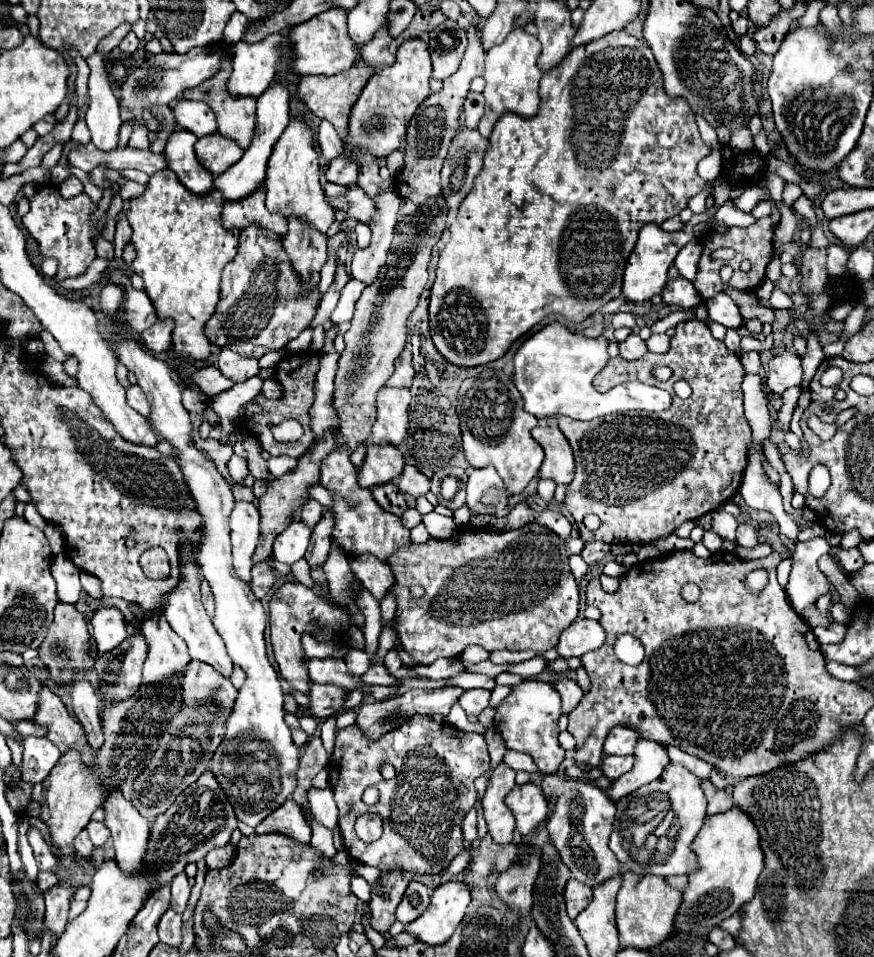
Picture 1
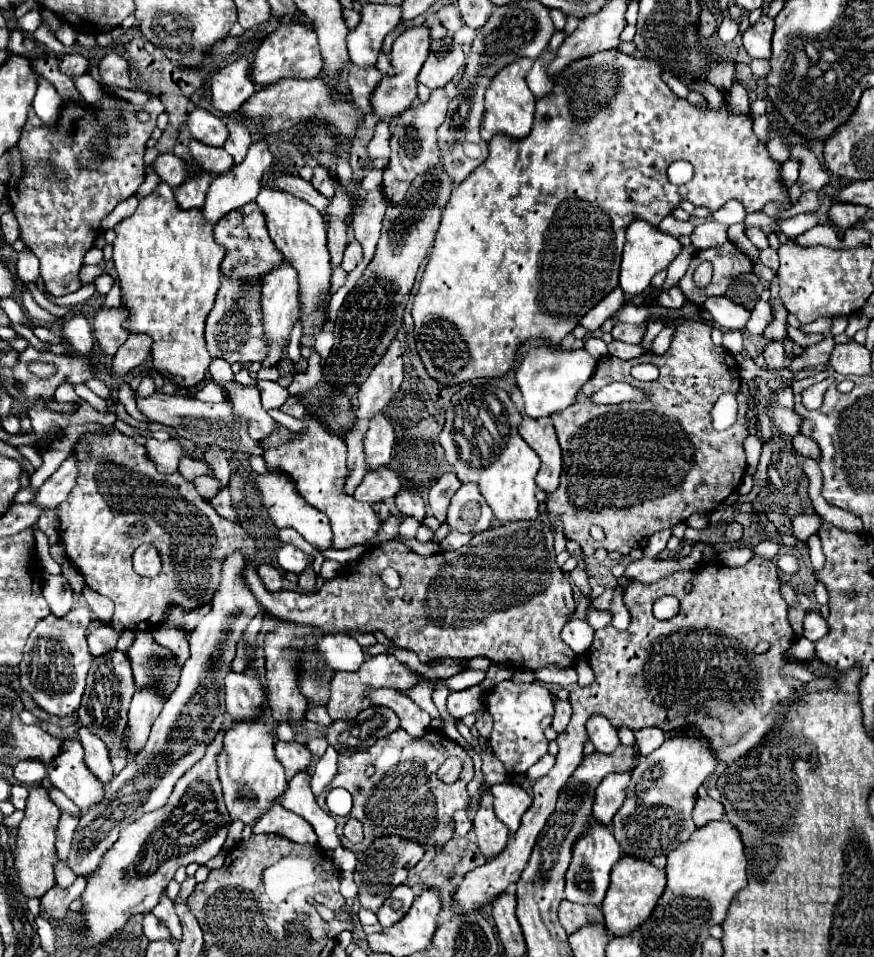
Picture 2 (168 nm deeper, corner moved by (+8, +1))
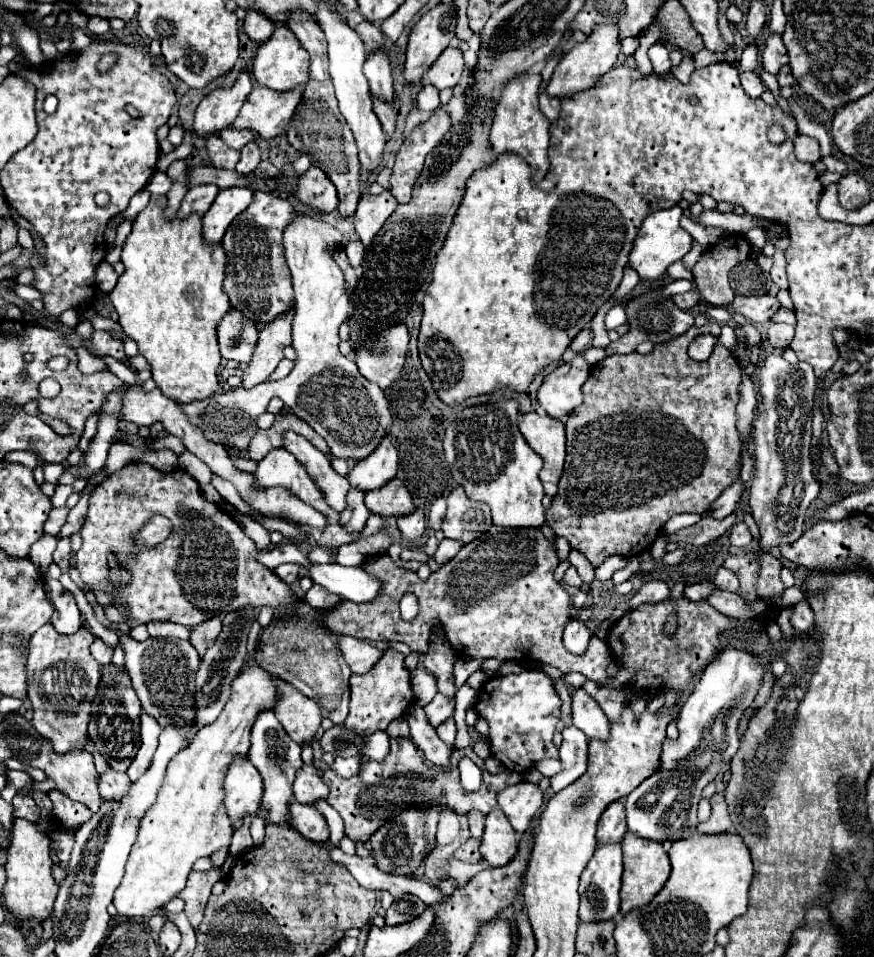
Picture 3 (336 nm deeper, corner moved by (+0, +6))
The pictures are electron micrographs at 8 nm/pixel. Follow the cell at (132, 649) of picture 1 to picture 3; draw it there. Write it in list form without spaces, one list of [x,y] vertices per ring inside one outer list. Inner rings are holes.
[[[113,663],[103,665],[97,695],[91,701],[89,737],[95,743],[95,749],[105,757],[105,761],[119,771],[127,771],[129,763],[139,751],[141,745],[139,713],[141,713],[141,701],[131,685],[131,677],[125,671],[125,667],[117,667]]]

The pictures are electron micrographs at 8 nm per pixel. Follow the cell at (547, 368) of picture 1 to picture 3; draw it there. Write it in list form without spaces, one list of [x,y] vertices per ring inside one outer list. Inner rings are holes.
[[[577,353],[573,361],[561,363],[553,373],[543,377],[537,399],[547,415],[559,419],[571,413],[583,401],[581,385],[587,381],[589,371],[591,365],[581,353]]]

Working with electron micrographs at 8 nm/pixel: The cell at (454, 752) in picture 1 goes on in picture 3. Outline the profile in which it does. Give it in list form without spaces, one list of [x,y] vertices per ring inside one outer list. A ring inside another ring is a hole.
[[[397,737],[391,739],[391,749],[389,755],[383,761],[373,761],[369,757],[361,757],[361,769],[355,777],[343,779],[335,775],[333,771],[323,773],[323,783],[329,787],[329,797],[327,801],[339,811],[339,815],[345,821],[345,835],[353,841],[367,843],[369,837],[385,825],[389,819],[395,815],[411,809],[411,807],[425,807],[425,805],[447,805],[453,809],[457,815],[465,815],[471,809],[481,809],[481,813],[489,813],[497,807],[497,793],[509,785],[515,785],[521,781],[521,775],[515,771],[501,771],[497,775],[491,775],[485,769],[483,759],[479,759],[473,753],[473,747],[465,749],[453,749],[451,753],[451,763],[455,763],[459,757],[467,755],[473,759],[473,763],[483,771],[483,785],[469,793],[461,787],[457,769],[443,769],[441,765],[427,763],[423,759],[423,753],[417,749],[417,745],[409,737]]]

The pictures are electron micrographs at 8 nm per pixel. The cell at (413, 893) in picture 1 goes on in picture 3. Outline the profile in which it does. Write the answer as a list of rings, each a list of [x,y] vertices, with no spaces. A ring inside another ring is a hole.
[[[405,893],[401,895],[399,899],[393,901],[393,905],[387,909],[387,915],[385,915],[385,923],[387,925],[397,925],[397,923],[405,923],[405,921],[413,921],[417,915],[421,915],[423,911],[427,909],[427,905],[411,895],[411,893]]]

